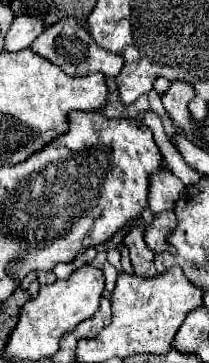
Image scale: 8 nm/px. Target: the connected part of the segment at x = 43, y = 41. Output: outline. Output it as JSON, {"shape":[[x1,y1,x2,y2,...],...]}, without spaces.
{"shape":[[62,18,50,28,46,28,34,42,32,42,32,52,38,56,46,58,48,62,64,68,68,76,88,76,94,72,102,72,104,76,116,77,122,70,124,60,104,48,96,48,94,40,88,36,88,30,82,28,76,18]]}

